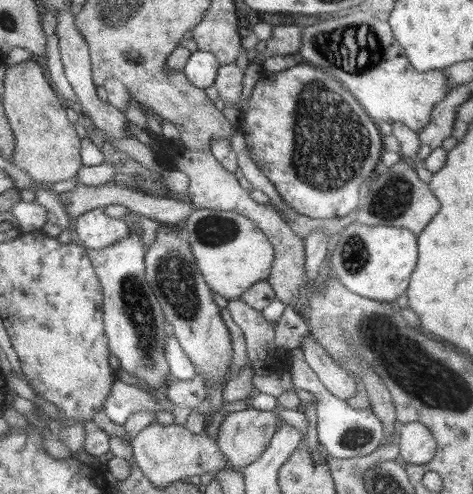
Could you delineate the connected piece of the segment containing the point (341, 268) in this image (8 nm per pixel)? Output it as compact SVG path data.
M350 223L341 229L340 238L332 250L331 275L354 294L395 303L396 298L406 292L417 265L417 239L407 228Z

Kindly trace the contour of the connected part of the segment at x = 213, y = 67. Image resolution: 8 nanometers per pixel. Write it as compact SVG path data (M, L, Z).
M197 50L191 52L183 72L188 81L198 88L208 88L216 81L219 68L216 56L211 52Z

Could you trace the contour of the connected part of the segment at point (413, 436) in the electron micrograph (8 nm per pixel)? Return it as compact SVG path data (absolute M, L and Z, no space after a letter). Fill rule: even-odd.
M425 424L399 425L399 453L409 466L428 464L437 452L437 442Z

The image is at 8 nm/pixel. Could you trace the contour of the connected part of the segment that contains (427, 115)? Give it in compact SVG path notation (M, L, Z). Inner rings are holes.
M366 12L302 27L302 46L298 51L306 64L314 64L338 78L377 123L404 123L413 132L420 133L431 119L435 104L450 92L446 72L416 71L394 40L388 22Z

